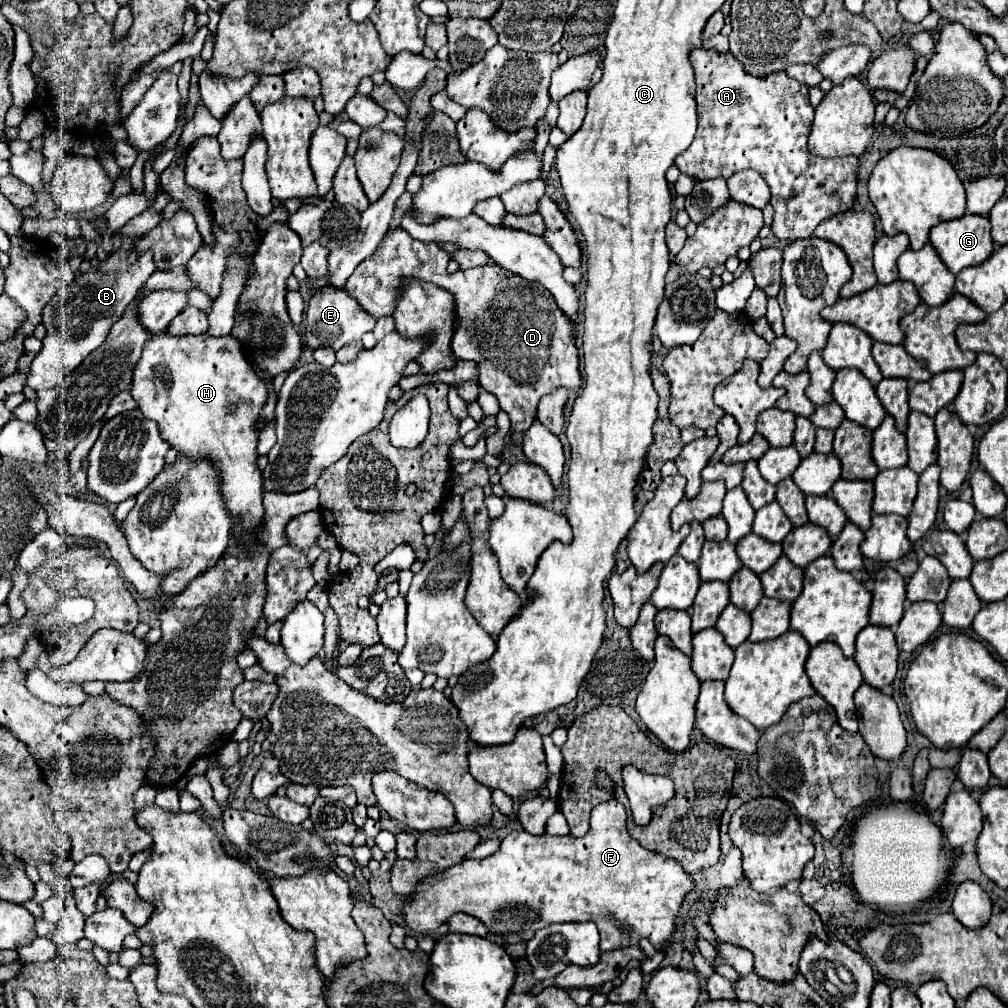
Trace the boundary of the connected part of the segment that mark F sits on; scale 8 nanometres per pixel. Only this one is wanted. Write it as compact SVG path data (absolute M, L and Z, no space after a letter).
M609 799L591 811L591 827L583 837L553 837L531 835L527 831L511 831L497 853L487 859L467 859L451 871L443 871L439 879L431 879L415 899L409 899L403 907L407 925L413 931L425 933L437 929L455 913L467 913L481 919L487 929L501 935L507 943L519 943L531 939L537 929L551 923L565 921L593 921L603 935L603 951L623 949L637 945L641 937L647 937L657 949L673 933L673 921L687 891L693 889L693 879L683 867L669 857L645 849L627 831L627 813L617 799Z

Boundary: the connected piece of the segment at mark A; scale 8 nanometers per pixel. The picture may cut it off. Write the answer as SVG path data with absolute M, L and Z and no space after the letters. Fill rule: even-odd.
M695 49L691 51L691 63L693 63L693 69L695 69L695 81L697 81L697 111L699 111L699 129L697 129L697 135L693 139L693 143L689 145L689 149L685 149L677 159L675 159L675 165L681 169L681 173L685 175L691 175L693 179L715 179L715 177L723 177L723 179L729 179L733 173L737 171L743 171L743 169L753 169L757 173L761 173L761 177L767 181L769 189L771 189L771 205L775 209L775 215L773 215L773 223L771 223L771 229L775 233L777 239L785 239L785 241L797 241L797 239L805 239L805 237L811 237L815 227L823 221L823 219L829 219L831 215L839 213L839 211L845 211L845 209L853 209L855 205L855 195L857 195L857 171L859 171L859 159L823 159L823 157L817 157L813 153L809 153L807 149L807 137L809 137L809 131L811 131L811 123L813 123L813 115L815 115L815 109L813 105L809 103L809 87L807 85L801 85L797 83L795 79L789 79L783 71L779 73L771 73L767 77L753 77L749 73L745 73L743 69L743 63L739 63L731 53L719 53L715 49Z

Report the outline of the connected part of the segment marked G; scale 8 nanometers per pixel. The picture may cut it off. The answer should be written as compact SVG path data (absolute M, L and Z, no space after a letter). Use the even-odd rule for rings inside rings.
M963 215L959 219L953 221L943 221L935 227L931 227L929 233L929 241L935 247L935 251L939 253L939 257L943 259L943 263L947 265L947 269L951 273L959 273L961 269L969 267L969 265L979 265L983 263L983 259L987 259L993 251L993 239L991 239L991 223L985 215Z

